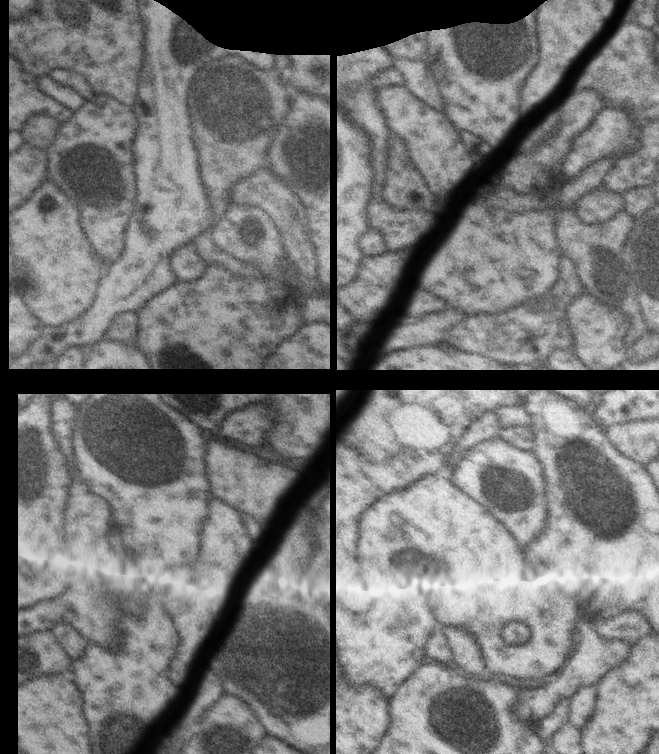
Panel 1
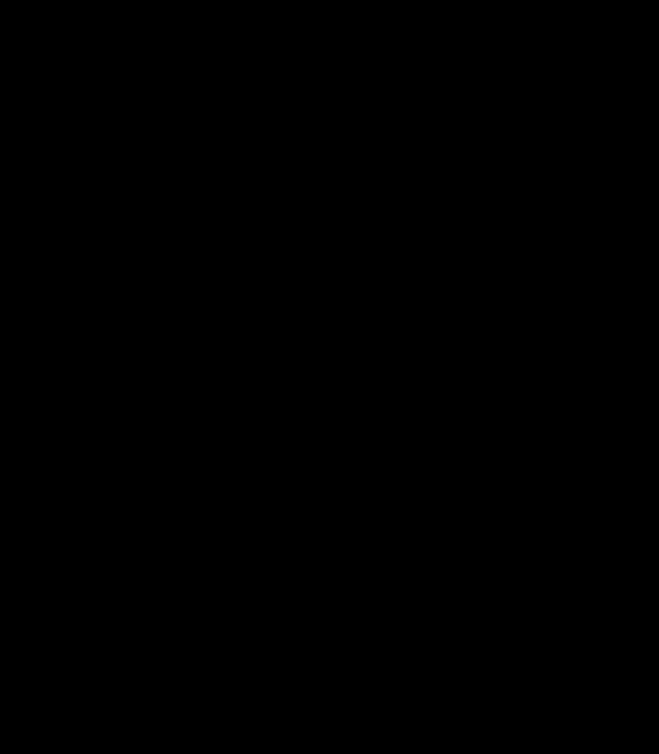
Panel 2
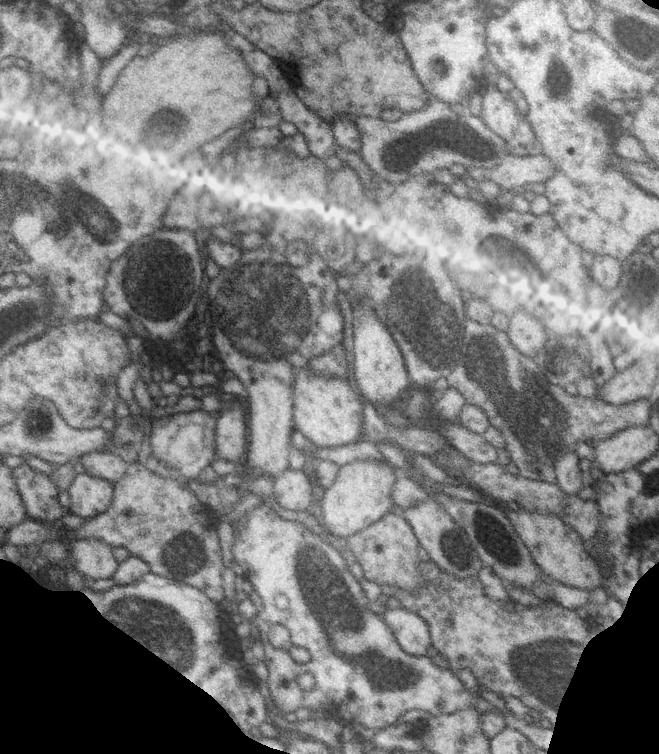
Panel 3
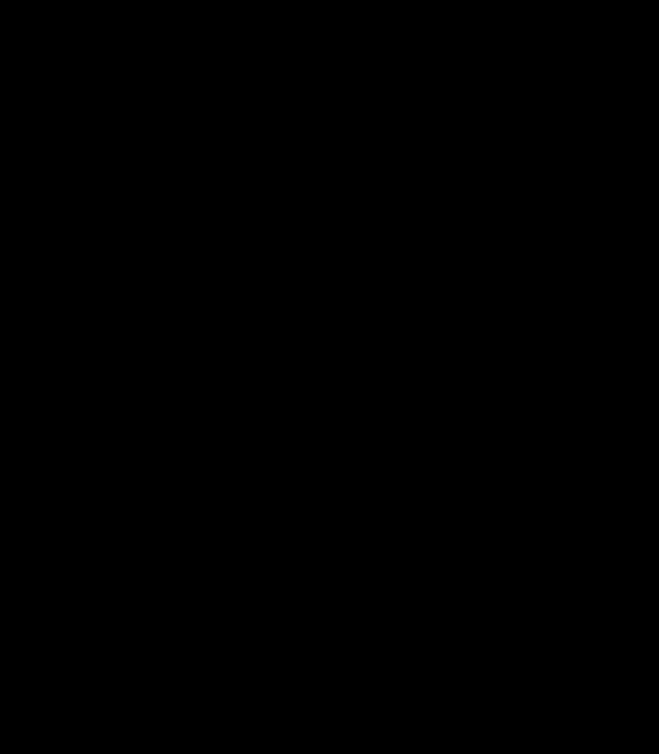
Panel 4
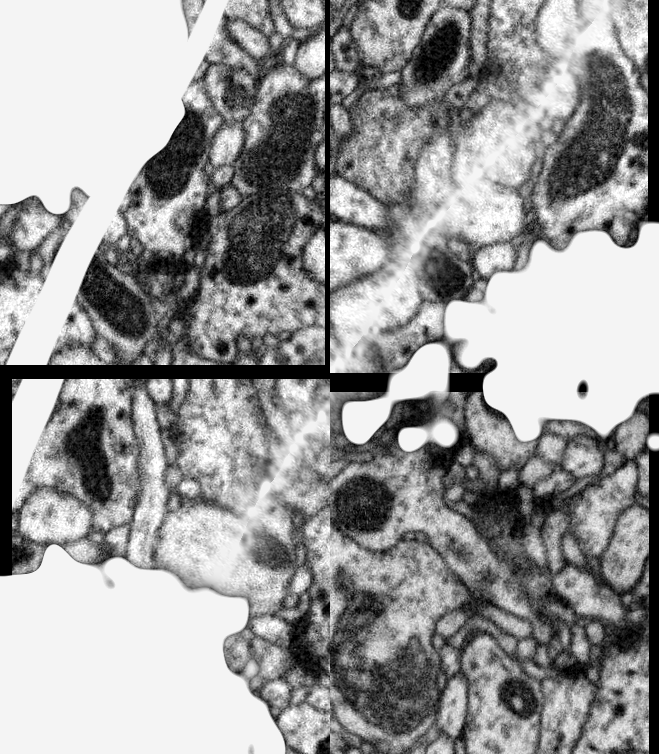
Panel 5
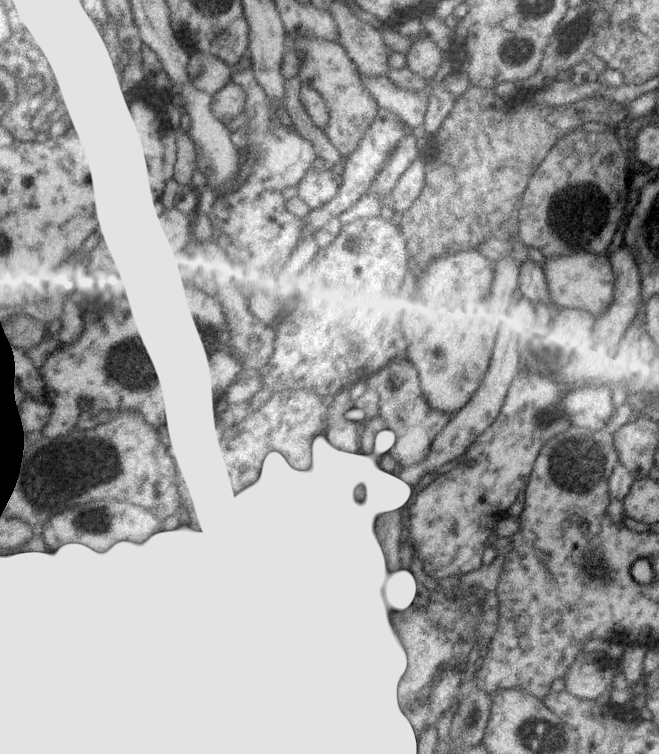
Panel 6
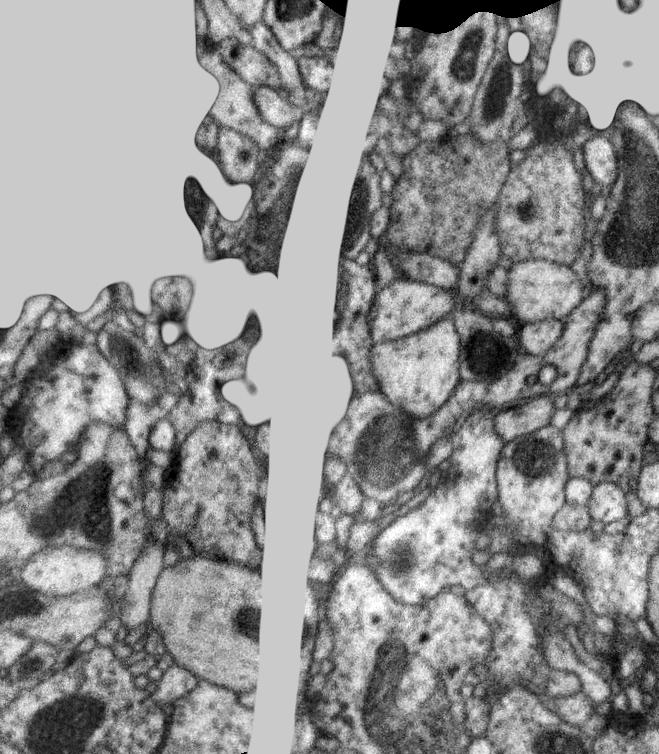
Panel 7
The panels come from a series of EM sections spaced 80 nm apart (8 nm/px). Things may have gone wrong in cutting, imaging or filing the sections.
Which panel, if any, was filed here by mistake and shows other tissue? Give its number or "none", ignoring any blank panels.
1

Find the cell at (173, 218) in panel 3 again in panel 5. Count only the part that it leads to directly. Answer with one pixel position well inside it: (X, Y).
(308, 498)

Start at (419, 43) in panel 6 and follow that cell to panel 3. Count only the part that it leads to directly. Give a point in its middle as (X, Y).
(626, 450)

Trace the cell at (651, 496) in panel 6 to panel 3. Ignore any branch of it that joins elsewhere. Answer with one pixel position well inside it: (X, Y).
(88, 496)

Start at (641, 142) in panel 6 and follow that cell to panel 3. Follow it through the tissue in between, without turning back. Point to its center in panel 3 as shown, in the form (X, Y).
(410, 634)

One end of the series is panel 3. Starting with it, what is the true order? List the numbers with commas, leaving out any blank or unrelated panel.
3, 5, 7, 6

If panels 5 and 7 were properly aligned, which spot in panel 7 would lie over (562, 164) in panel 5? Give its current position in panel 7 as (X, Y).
(609, 238)

